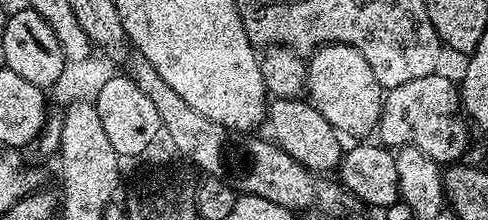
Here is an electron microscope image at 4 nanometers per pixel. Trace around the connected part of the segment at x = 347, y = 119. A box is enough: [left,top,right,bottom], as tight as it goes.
[307,44,385,138]

